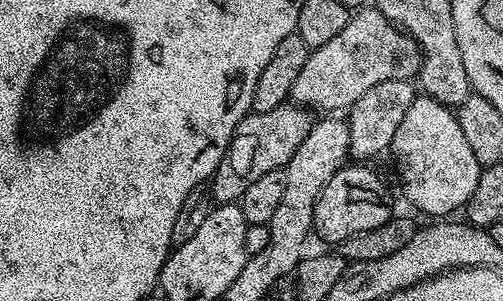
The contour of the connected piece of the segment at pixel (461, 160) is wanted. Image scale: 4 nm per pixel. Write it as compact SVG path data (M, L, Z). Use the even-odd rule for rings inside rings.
M419 94L408 105L400 129L392 144L402 191L418 211L430 217L450 217L454 210L465 208L476 189L480 168L468 140L458 124L458 116L451 108L429 95Z

